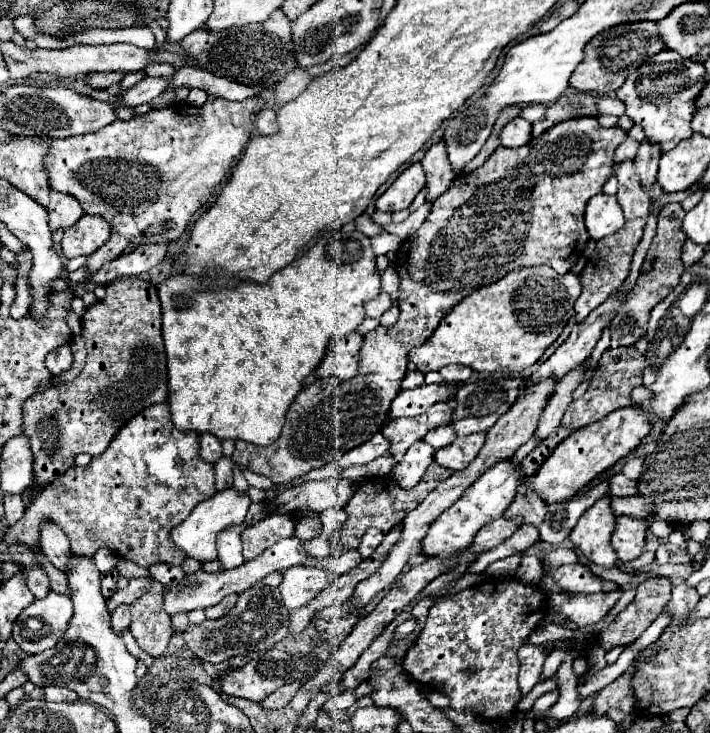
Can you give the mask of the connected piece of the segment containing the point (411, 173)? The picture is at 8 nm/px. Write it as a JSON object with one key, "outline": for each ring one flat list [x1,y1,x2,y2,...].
{"outline":[[419,162,411,164,407,170,403,170,397,180,377,198,375,208,377,210,401,210,411,206,413,198,417,196,417,192,425,186,425,174]]}

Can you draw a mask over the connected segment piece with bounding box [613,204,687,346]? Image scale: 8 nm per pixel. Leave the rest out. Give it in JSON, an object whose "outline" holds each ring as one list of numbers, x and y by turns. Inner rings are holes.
{"outline":[[667,204,667,206,661,208,661,212,657,216,657,234,655,234,653,244,651,244,651,248,647,252,647,258,643,262,641,274,637,278,637,284,633,286,633,290,627,296,627,302,623,304,623,311,625,312,619,312,619,316,623,316,623,318,621,320,615,318,615,322,621,322,621,324,613,328,613,346,615,344,631,346,641,336,645,336,651,308,655,304,659,304,679,284,679,278,681,278,681,274,685,270,685,266,681,262,681,246,687,240,687,236,681,230,683,216,685,216,685,210,681,208,681,204],[623,322,625,322,625,338,623,338]]}

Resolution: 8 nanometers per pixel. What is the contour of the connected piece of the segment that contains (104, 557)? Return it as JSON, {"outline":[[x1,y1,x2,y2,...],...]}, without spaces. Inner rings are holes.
{"outline":[[105,548,99,549,93,559,95,560,95,565,102,574,116,567,119,562,119,557,114,552]]}

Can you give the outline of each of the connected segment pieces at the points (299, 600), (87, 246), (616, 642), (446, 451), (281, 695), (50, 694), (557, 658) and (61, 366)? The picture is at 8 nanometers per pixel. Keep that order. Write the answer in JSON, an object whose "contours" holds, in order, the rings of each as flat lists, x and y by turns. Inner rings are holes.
{"contours":[[[293,566,283,572,281,596,283,604,289,612,307,606,323,588,327,588,335,580,333,572,311,568,311,566]],[[85,214,75,226,65,230,61,250,67,258,75,258,81,254,93,254,101,248,109,238,109,226,99,216]],[[649,578,637,586,637,596,633,602,611,622,599,636,599,642,605,650,613,646,627,646,635,642,649,624,661,614,663,606,669,600,673,584,669,578]],[[483,432,457,438,449,446,439,448,435,452,435,462,439,466,451,468,451,470,463,470,463,468,467,468,473,462,475,454,479,454,483,442,485,442,485,434]],[[295,680,295,682,289,682,287,686,281,686,279,690,275,690,273,694,269,694,263,702,261,702,261,706,265,708,267,706,267,710,273,710,273,708,283,708,283,706,287,706,289,704,289,700,297,694,297,690,301,688,301,684,299,684,299,680]],[[47,686,45,688,45,700,49,700,49,702,75,702,77,694,73,690,67,690,67,688]],[[555,648,555,650,551,650,551,654,547,656,547,660,545,660,545,664,543,664,543,674,541,674,541,678,553,676,565,656,567,656,565,648]],[[63,344,55,350,51,350,51,354,47,354,47,358,45,358,45,366,53,376,69,370,71,362,73,362,73,354,71,354,69,344]]]}

